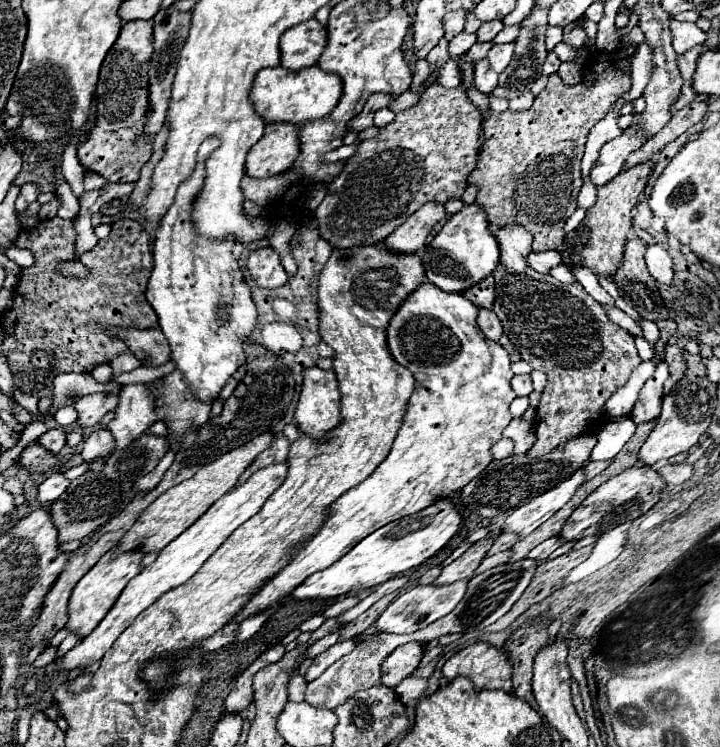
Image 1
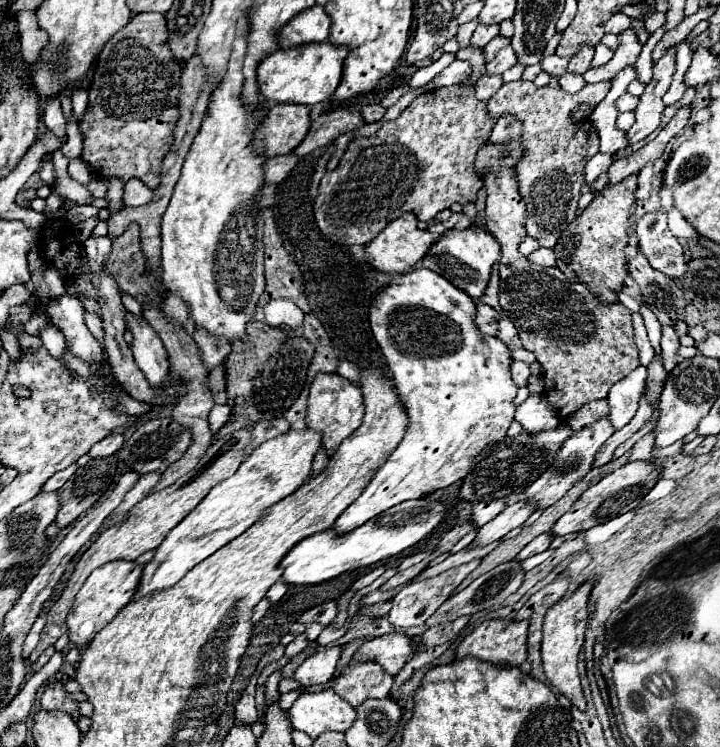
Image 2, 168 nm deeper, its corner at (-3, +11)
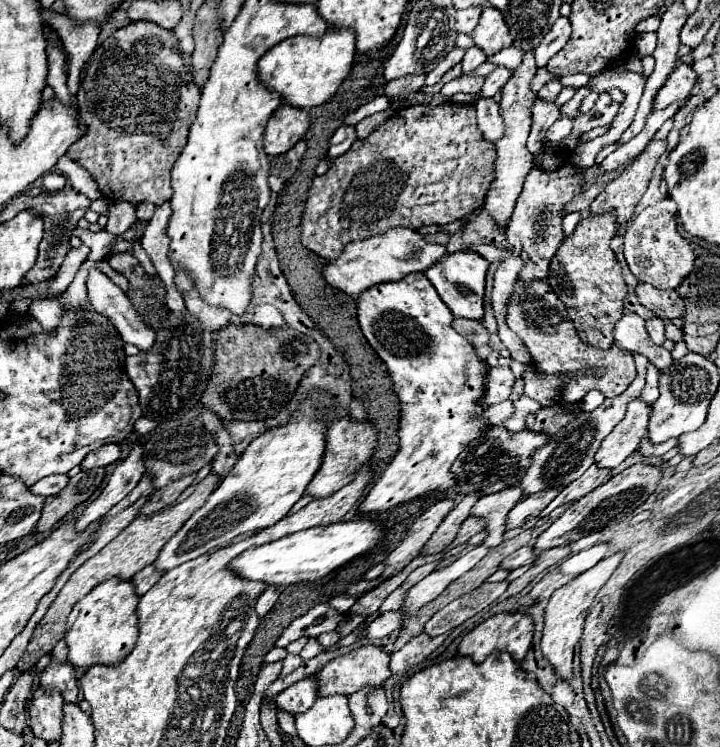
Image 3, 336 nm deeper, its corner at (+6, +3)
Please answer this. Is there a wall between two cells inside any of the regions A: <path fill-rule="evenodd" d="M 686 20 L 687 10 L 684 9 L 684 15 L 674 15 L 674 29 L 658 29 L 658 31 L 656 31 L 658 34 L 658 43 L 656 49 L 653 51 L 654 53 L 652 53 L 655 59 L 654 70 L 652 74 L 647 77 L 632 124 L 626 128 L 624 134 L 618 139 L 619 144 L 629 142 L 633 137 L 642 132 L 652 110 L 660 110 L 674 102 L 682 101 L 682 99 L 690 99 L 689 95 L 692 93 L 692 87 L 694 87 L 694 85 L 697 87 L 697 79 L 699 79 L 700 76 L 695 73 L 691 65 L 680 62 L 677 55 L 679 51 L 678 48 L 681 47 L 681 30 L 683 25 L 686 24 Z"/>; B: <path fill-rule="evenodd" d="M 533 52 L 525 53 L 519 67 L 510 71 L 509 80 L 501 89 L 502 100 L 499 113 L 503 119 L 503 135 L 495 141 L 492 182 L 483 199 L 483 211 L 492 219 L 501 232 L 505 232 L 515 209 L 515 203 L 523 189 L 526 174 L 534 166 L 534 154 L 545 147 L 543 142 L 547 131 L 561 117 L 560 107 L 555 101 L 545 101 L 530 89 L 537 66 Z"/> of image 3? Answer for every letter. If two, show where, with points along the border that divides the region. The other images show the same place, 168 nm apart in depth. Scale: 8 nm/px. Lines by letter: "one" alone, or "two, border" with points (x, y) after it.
A: two, border (679, 60), (655, 94), (654, 108)
B: two, border (537, 96), (530, 108), (531, 122), (526, 140), (526, 147), (533, 154)

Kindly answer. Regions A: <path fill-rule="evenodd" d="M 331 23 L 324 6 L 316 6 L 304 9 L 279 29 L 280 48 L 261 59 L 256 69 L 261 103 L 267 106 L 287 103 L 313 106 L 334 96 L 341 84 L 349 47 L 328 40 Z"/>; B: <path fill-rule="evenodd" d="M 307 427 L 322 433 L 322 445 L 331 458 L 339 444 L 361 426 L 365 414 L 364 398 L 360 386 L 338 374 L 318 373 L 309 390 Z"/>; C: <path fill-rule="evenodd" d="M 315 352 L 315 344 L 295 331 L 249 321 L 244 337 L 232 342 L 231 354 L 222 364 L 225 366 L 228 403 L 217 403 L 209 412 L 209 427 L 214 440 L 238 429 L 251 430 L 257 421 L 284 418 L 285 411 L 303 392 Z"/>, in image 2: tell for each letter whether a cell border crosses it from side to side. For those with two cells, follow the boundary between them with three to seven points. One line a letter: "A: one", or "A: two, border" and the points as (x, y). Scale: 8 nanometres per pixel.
A: two, border (328, 40), (304, 42), (301, 45), (280, 48)
B: one
C: two, border (227, 404), (230, 406), (232, 413), (215, 436)

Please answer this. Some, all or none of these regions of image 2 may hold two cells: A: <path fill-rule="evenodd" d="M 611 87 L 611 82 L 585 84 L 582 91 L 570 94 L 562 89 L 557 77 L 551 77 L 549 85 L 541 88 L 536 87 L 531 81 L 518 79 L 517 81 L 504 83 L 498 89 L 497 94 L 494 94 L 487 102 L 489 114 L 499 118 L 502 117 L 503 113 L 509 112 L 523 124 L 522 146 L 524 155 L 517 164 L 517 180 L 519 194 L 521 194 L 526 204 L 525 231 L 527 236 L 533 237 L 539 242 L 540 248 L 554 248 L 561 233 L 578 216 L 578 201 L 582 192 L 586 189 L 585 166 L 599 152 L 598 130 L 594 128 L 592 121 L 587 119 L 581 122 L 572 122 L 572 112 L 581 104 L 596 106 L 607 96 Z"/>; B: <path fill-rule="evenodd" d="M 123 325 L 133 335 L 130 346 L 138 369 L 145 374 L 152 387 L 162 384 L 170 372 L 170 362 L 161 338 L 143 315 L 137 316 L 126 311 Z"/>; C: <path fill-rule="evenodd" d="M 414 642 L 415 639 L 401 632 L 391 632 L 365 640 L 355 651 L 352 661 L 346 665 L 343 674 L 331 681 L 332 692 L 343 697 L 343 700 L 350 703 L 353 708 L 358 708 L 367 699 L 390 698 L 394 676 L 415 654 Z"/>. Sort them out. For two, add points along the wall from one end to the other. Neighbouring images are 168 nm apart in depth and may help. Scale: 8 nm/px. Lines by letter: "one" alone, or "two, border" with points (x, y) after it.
A: one
B: one
C: two, border (351, 661), (376, 662), (393, 677)

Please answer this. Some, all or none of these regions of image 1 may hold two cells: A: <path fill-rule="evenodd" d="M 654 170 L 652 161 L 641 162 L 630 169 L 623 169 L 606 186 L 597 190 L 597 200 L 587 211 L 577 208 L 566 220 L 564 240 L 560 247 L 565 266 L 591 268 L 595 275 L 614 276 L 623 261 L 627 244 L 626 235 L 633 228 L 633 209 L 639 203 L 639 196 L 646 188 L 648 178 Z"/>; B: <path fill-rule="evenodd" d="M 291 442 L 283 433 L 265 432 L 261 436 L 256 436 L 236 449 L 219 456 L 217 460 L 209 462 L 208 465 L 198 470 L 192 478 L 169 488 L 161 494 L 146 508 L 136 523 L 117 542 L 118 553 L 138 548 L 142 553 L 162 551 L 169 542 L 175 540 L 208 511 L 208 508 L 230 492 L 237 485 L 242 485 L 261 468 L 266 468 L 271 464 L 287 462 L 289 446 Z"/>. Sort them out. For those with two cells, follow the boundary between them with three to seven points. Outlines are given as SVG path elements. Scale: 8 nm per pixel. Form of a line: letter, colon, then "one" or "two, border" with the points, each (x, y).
A: two, border (586, 211), (576, 227), (565, 233)
B: two, border (276, 434), (273, 442), (239, 475), (237, 484)

